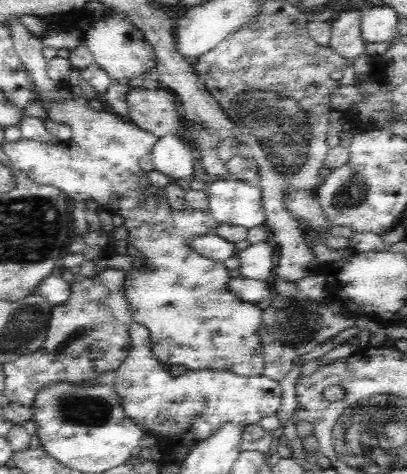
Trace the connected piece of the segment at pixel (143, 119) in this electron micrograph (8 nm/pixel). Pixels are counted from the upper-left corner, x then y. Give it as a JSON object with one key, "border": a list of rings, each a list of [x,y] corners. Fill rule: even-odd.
{"border":[[[130,86],[126,96],[127,120],[158,139],[182,129],[184,120],[177,117],[174,94],[167,88]]]}

